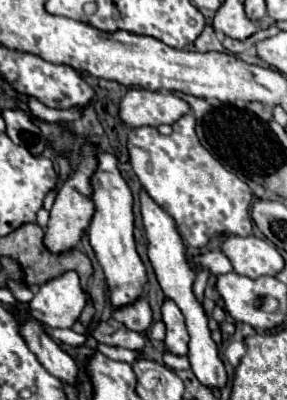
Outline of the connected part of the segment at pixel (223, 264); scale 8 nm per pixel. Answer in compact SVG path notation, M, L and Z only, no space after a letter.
M208 251L208 253L204 253L204 255L190 257L190 261L196 263L198 269L208 269L208 271L214 273L214 275L232 271L232 263L230 263L230 259L226 259L226 255L224 255L222 251Z

